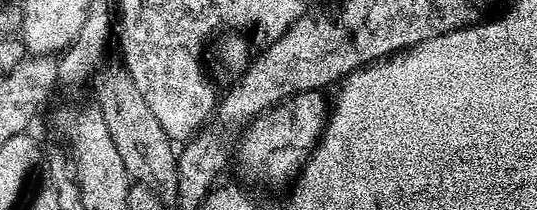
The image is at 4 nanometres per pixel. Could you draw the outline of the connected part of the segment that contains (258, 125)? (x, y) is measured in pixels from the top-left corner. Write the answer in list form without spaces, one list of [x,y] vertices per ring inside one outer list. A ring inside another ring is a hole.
[[[320,91],[297,93],[281,101],[273,109],[260,113],[243,126],[240,142],[234,145],[234,161],[240,164],[240,173],[248,181],[265,181],[268,185],[291,182],[299,174],[301,167],[315,149],[324,133],[326,105]]]

